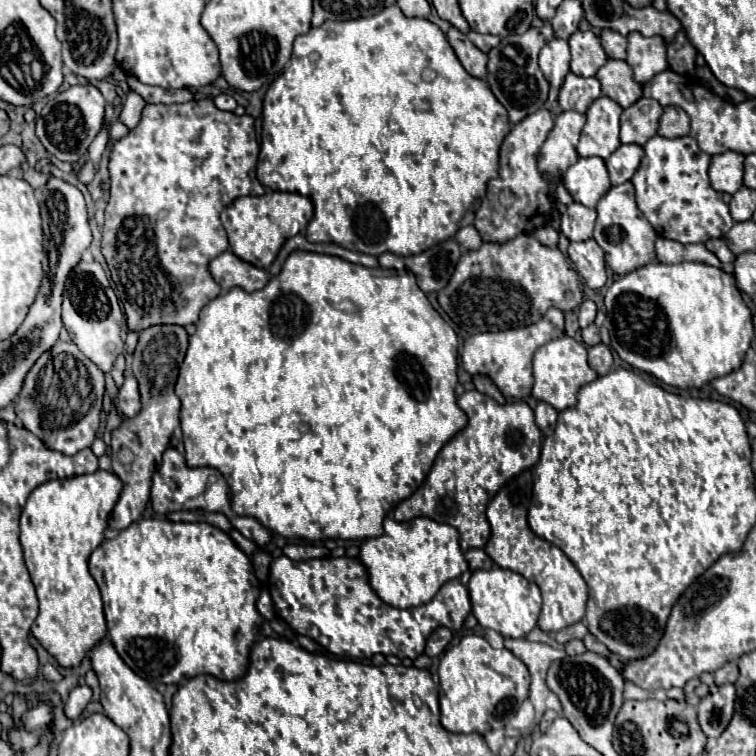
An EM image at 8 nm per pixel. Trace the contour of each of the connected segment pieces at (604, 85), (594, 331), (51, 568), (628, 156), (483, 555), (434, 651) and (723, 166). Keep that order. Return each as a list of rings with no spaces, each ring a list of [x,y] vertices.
[[[607,60],[597,72],[597,80],[601,82],[601,92],[619,102],[621,108],[629,108],[643,94],[641,86],[633,78],[631,66],[625,60]]]
[[[591,324],[589,328],[585,328],[585,330],[583,330],[583,342],[585,342],[587,346],[595,346],[595,344],[599,344],[599,342],[601,342],[599,328],[597,328],[595,324]]]
[[[97,470],[93,474],[71,476],[65,480],[47,480],[39,484],[31,494],[21,512],[21,546],[25,552],[25,564],[29,568],[31,580],[39,598],[39,616],[31,624],[31,634],[41,642],[41,646],[57,658],[63,668],[75,668],[81,658],[105,636],[105,616],[99,588],[89,574],[87,560],[89,554],[101,544],[103,532],[107,528],[107,518],[121,494],[121,480],[117,474],[107,470]]]
[[[621,144],[605,162],[611,184],[617,186],[631,180],[631,176],[639,168],[641,158],[643,158],[643,148],[639,144]]]
[[[473,548],[473,550],[467,550],[465,552],[465,558],[467,558],[467,562],[469,562],[469,568],[471,570],[489,570],[489,568],[493,568],[495,564],[493,564],[493,560],[487,556],[487,552],[485,550],[481,550],[481,548]]]
[[[437,628],[429,640],[427,640],[427,648],[425,648],[425,654],[427,656],[439,656],[445,646],[451,642],[451,632],[447,628]]]
[[[727,150],[711,158],[709,180],[717,192],[737,192],[743,186],[743,154]]]

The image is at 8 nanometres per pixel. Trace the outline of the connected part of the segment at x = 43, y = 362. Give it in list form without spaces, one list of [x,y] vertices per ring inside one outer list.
[[[57,342],[29,370],[15,402],[15,412],[23,426],[39,436],[51,450],[71,456],[93,444],[103,410],[103,392],[103,372],[85,358],[73,342]]]

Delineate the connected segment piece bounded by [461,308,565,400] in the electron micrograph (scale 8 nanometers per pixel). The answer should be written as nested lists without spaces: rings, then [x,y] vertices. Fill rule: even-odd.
[[[549,308],[537,324],[523,326],[523,328],[511,328],[511,330],[499,330],[499,332],[473,334],[463,344],[461,362],[463,362],[463,368],[471,376],[473,374],[489,376],[495,382],[495,386],[503,392],[505,398],[523,400],[531,394],[531,388],[533,388],[533,374],[531,374],[533,354],[537,352],[539,346],[543,346],[555,338],[561,338],[563,334],[565,334],[563,312],[559,308]]]

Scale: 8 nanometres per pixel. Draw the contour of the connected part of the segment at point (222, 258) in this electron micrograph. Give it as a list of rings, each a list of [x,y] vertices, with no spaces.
[[[231,250],[219,254],[213,262],[211,262],[211,274],[215,278],[215,282],[223,288],[223,290],[231,290],[235,286],[243,288],[245,292],[255,292],[265,288],[265,284],[269,282],[271,274],[269,270],[257,268],[245,260],[241,260],[239,256],[235,256]]]

